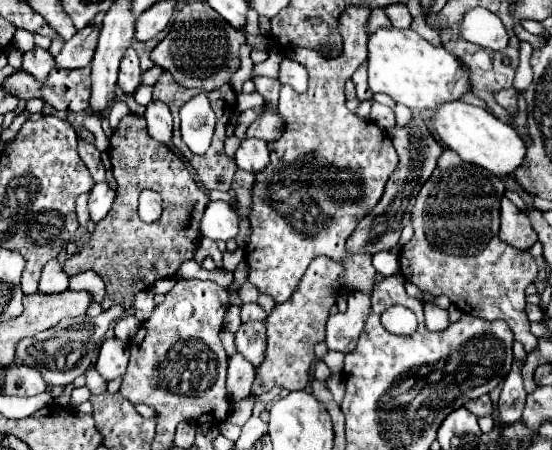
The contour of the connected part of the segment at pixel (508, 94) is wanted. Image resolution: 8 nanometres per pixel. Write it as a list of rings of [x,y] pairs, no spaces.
[[[513,87],[502,89],[501,93],[495,93],[495,99],[497,99],[497,103],[499,103],[501,107],[505,107],[511,117],[517,113],[516,90]]]

